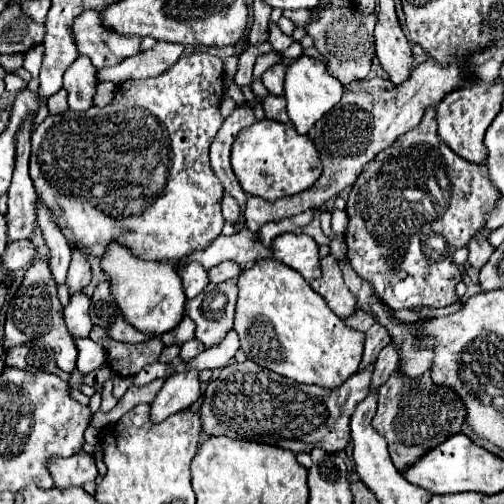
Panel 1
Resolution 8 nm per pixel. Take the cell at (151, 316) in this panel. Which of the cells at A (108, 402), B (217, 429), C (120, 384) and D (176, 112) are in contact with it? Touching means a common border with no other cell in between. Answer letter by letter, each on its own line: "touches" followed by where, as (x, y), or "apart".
A: apart
B: apart
C: apart
D: touches (136, 255)

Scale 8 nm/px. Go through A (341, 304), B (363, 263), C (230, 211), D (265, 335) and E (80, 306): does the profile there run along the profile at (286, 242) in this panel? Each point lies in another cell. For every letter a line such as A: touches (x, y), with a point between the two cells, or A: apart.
A: touches (320, 270)
B: apart
C: apart
D: touches (291, 267)
E: apart

